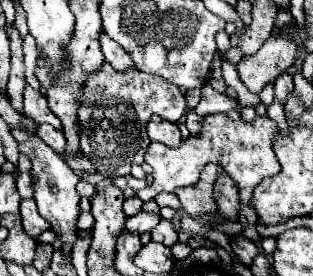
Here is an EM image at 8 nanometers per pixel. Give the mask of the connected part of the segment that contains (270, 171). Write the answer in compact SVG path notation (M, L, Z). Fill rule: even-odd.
M209 115L205 117L201 137L187 137L179 147L167 147L159 143L151 143L147 149L145 161L153 169L153 183L135 195L145 203L155 199L159 193L175 193L179 187L189 187L199 181L199 173L207 163L217 163L225 169L225 173L235 181L239 189L241 203L251 205L253 189L265 177L277 175L281 165L273 153L273 143L279 131L277 125L269 117L257 117L255 123L247 125L245 121L231 121L227 115Z

